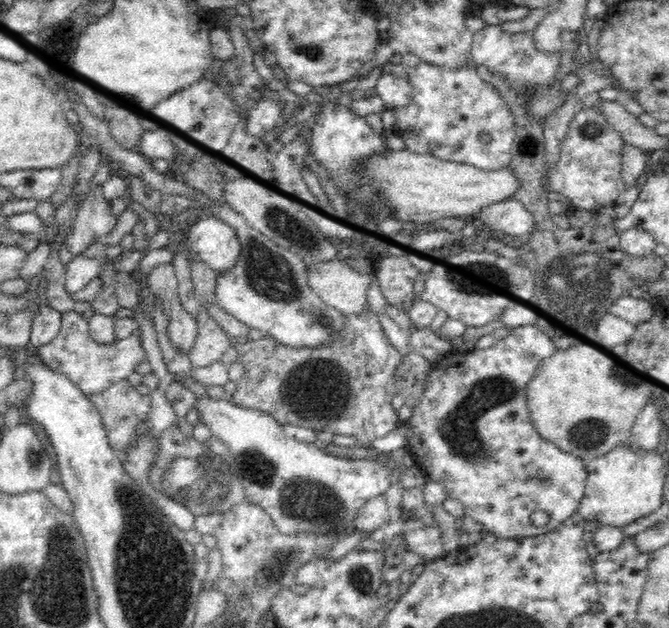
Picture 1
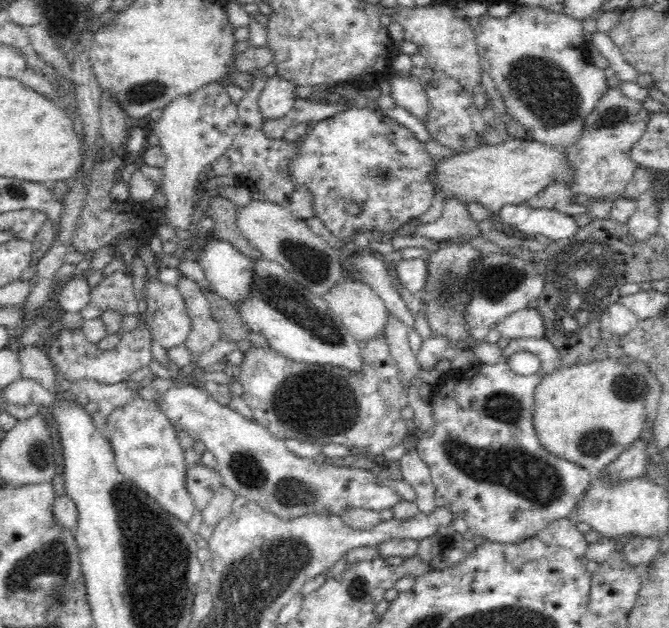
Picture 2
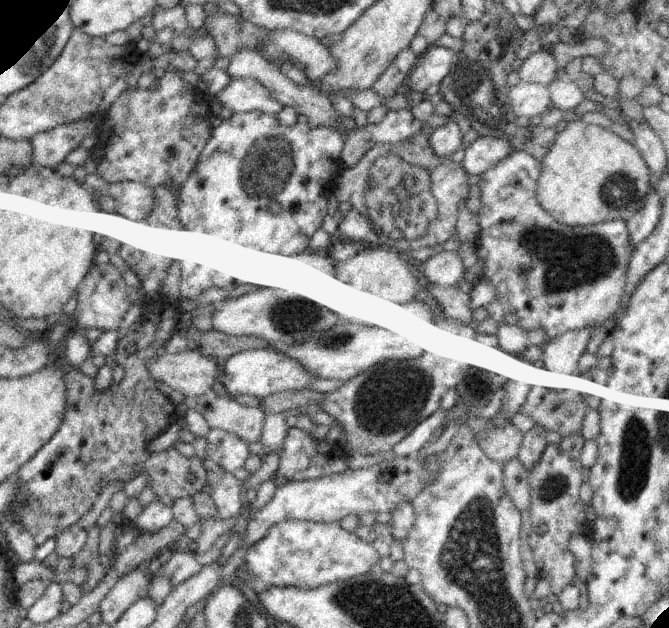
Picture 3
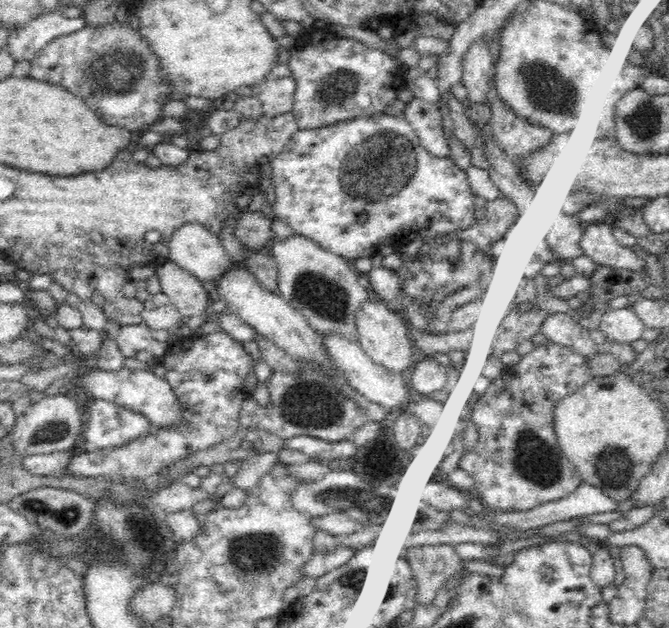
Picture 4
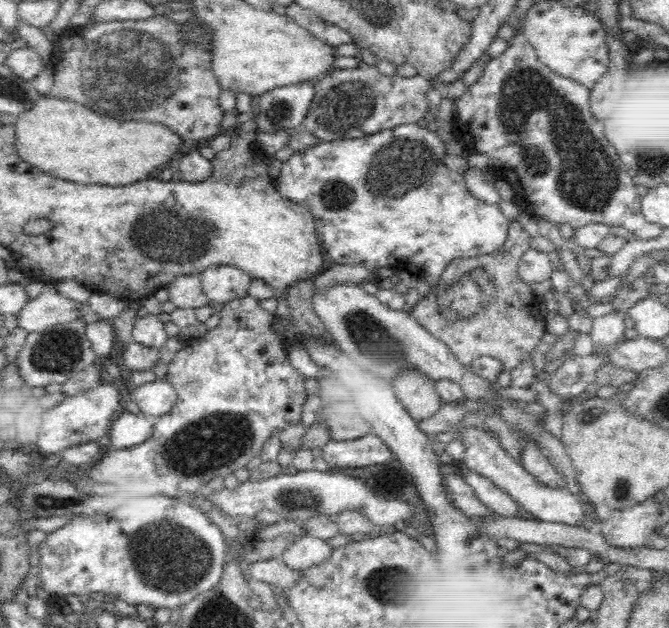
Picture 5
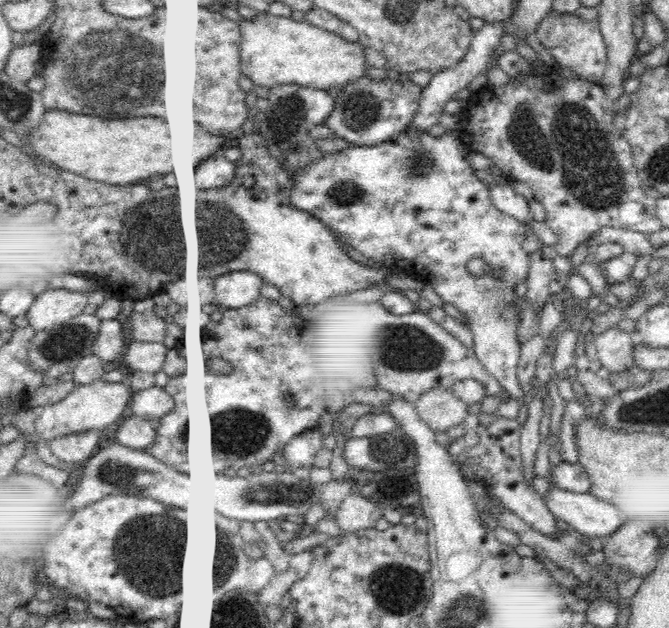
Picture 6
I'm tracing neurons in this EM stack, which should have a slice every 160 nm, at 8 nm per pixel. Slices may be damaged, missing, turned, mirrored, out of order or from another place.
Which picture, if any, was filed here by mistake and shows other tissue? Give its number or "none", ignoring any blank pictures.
none

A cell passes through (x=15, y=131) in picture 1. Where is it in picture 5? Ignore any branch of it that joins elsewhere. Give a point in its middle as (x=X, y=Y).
(x=61, y=138)

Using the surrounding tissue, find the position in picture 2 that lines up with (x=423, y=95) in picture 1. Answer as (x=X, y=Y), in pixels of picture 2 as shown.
(x=427, y=88)

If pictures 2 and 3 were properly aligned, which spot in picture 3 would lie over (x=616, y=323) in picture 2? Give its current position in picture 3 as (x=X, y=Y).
(x=530, y=101)

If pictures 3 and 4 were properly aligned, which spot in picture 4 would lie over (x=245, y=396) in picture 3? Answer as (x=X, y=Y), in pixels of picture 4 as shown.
(x=210, y=293)

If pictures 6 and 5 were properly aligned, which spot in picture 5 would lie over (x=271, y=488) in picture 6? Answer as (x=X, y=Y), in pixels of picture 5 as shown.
(x=260, y=488)

